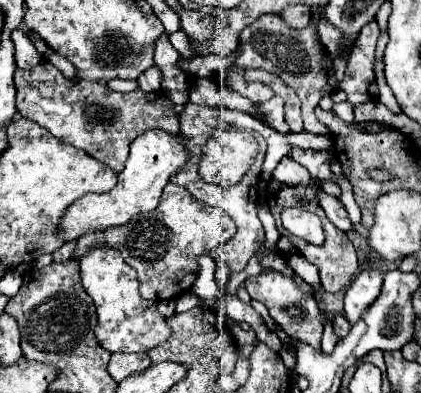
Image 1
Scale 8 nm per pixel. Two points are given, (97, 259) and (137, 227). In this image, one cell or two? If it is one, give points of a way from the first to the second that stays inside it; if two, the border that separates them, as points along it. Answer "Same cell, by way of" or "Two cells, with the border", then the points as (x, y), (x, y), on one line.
Two cells, with the border (78, 260), (82, 260), (84, 256), (87, 256), (88, 252), (91, 252), (91, 249), (98, 246), (117, 249), (125, 263), (137, 272), (141, 295)

